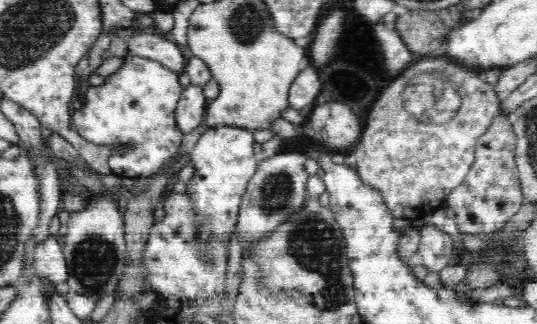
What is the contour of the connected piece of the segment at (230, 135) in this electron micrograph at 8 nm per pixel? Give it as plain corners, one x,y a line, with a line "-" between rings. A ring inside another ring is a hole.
219,125
207,129
193,147
189,160
193,163
195,171
189,184
186,185
186,192
196,211
194,240
200,249
211,241
228,243
231,239
243,201
243,193
260,160
257,153
253,132
232,125

